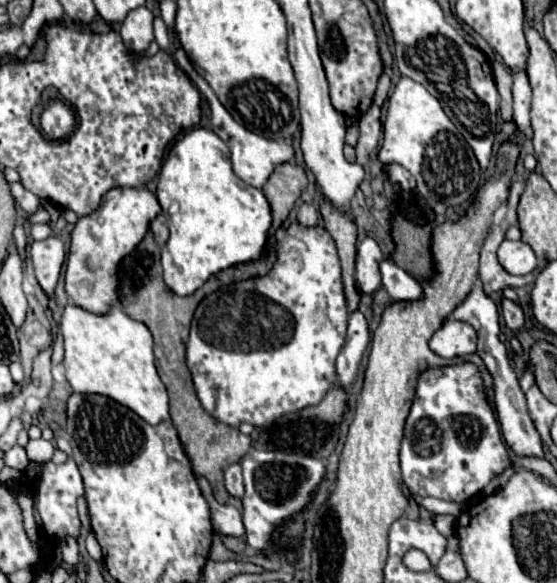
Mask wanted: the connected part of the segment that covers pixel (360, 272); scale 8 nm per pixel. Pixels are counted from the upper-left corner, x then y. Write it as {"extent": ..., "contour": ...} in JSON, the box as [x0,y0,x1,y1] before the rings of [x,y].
{"extent":[356,237,384,295],"contour":[[[366,237],[358,243],[358,253],[356,253],[356,285],[362,293],[368,293],[372,295],[380,283],[382,283],[382,277],[380,277],[380,261],[384,259],[382,251],[380,251],[380,245]]]}

